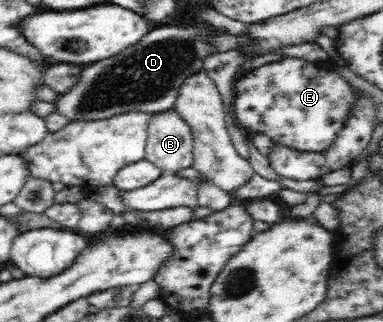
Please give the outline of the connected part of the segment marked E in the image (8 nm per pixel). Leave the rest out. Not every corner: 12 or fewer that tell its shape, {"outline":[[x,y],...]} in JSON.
{"outline":[[290,57],[236,78],[226,112],[301,152],[334,143],[367,98]]}

